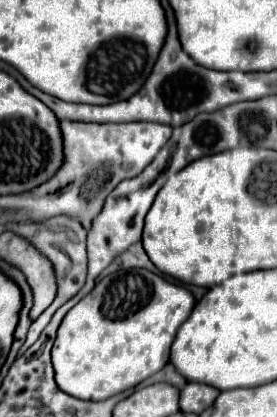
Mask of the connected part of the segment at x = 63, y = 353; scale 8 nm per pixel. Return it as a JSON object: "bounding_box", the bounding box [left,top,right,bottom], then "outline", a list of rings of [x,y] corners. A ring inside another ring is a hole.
{"bounding_box":[52,268,196,400],"outline":[[[146,268],[118,270],[104,276],[94,286],[94,290],[64,316],[58,328],[58,336],[52,348],[56,384],[60,386],[60,390],[80,400],[106,400],[114,394],[134,388],[136,384],[166,366],[166,362],[170,360],[170,346],[176,338],[176,332],[188,320],[194,304],[196,300],[186,288],[166,282],[162,276]]]}

